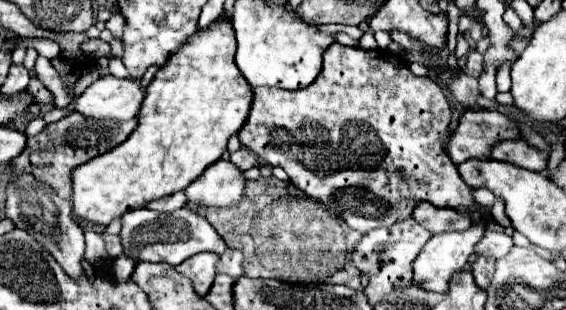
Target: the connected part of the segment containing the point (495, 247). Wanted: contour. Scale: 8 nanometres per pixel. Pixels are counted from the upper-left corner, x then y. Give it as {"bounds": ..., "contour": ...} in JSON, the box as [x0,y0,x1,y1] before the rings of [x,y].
{"bounds":[474,226,512,260],"contour":[[[486,226],[482,240],[474,246],[474,254],[498,260],[510,252],[510,246],[512,246],[512,238],[508,234],[492,230]]]}

